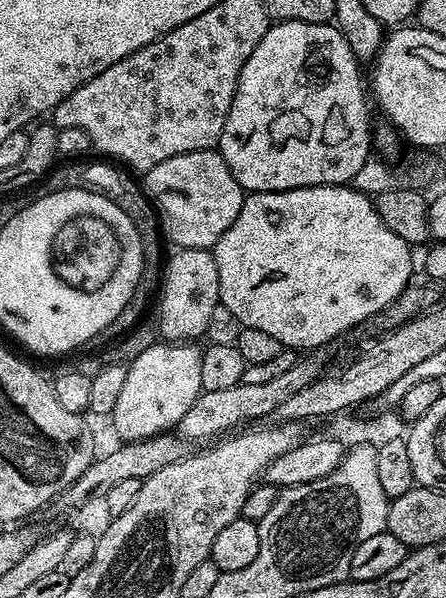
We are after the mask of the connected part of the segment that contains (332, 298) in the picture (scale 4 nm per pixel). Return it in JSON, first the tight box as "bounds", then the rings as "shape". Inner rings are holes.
{"bounds":[211,185,413,349],"shape":[[[349,185],[335,187],[296,187],[290,191],[254,191],[246,194],[243,201],[243,209],[239,209],[239,217],[231,221],[231,225],[219,237],[217,244],[211,248],[215,257],[215,265],[219,269],[219,293],[221,303],[240,321],[242,327],[251,329],[263,329],[271,333],[275,341],[281,343],[282,348],[298,349],[297,347],[309,347],[305,349],[317,349],[324,343],[340,337],[344,331],[359,323],[365,322],[371,315],[377,316],[394,302],[410,286],[413,275],[413,255],[410,244],[405,243],[379,217],[374,200],[368,194],[354,189]]]}

